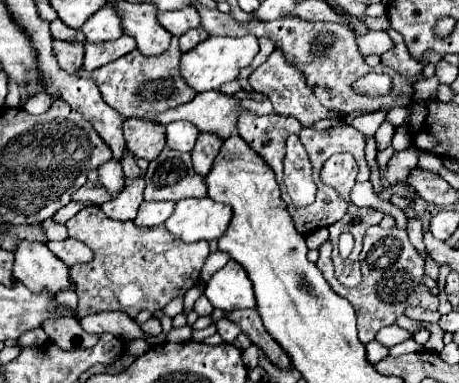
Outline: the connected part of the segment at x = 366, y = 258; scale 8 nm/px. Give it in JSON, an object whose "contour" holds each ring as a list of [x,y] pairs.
{"contour":[[[380,225],[370,227],[364,233],[364,249],[360,253],[360,265],[362,265],[362,281],[356,287],[344,287],[334,275],[334,266],[330,254],[333,245],[331,241],[326,241],[320,247],[320,257],[318,257],[318,269],[322,271],[324,279],[330,283],[330,287],[340,295],[346,297],[358,315],[358,339],[362,343],[368,343],[376,337],[380,327],[396,323],[396,319],[404,313],[406,305],[420,305],[428,311],[438,309],[438,297],[432,297],[428,287],[422,283],[424,275],[424,261],[422,257],[414,251],[408,233],[392,227],[392,229],[382,229]]]}

